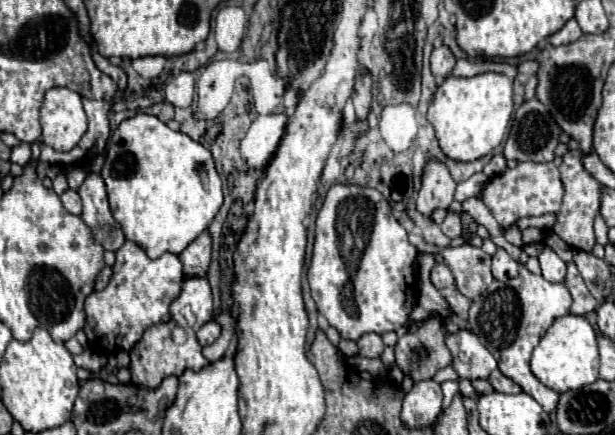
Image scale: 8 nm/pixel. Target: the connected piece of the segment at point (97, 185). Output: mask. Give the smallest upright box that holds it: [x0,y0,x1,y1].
[78,173,126,251]

